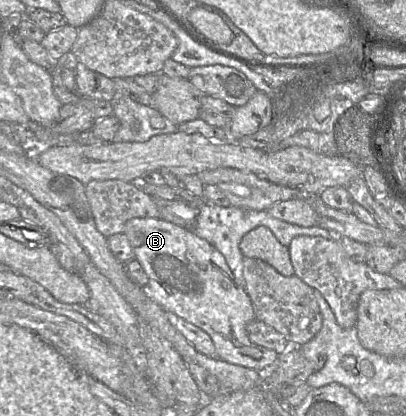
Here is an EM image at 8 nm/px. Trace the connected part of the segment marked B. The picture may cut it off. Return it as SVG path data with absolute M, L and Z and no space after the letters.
M132 218L126 222L123 232L128 237L135 258L140 262L149 278L145 288L158 305L166 312L173 312L207 332L221 360L257 372L268 372L275 366L279 355L274 350L251 342L247 335L247 325L255 320L254 307L245 287L236 282L220 251L191 230L161 218Z

